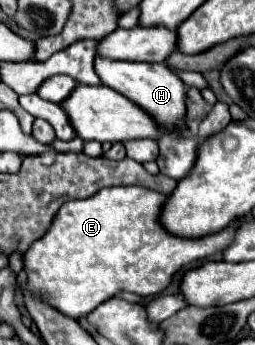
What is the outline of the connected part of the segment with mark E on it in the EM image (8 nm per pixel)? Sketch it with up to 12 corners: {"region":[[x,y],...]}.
{"region":[[106,187],[64,203],[22,255],[76,319],[120,291],[166,289],[224,251],[230,227],[178,239],[162,193]]}

